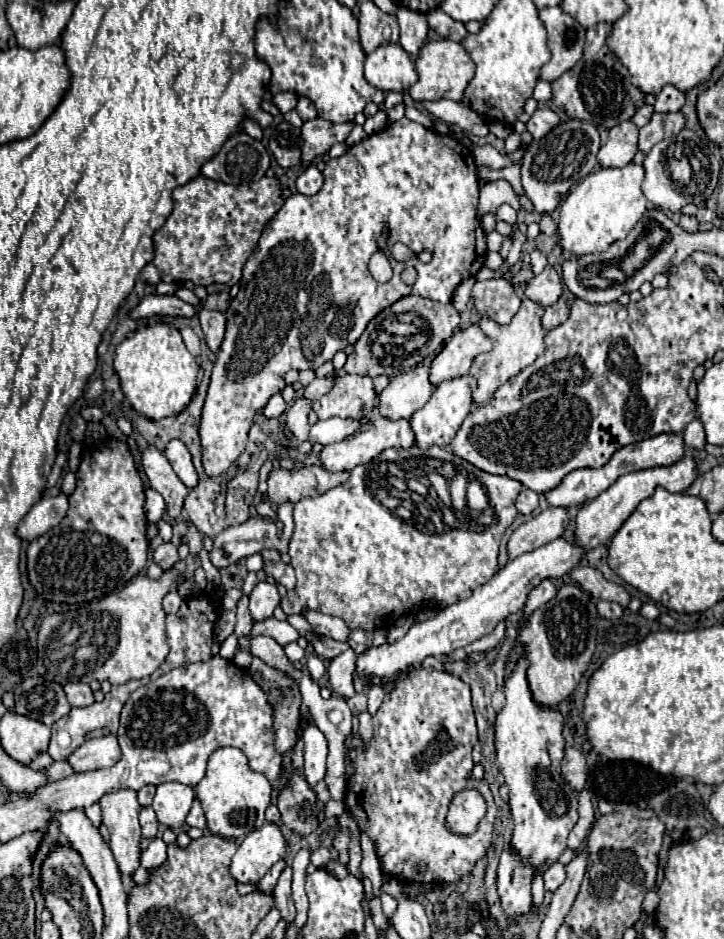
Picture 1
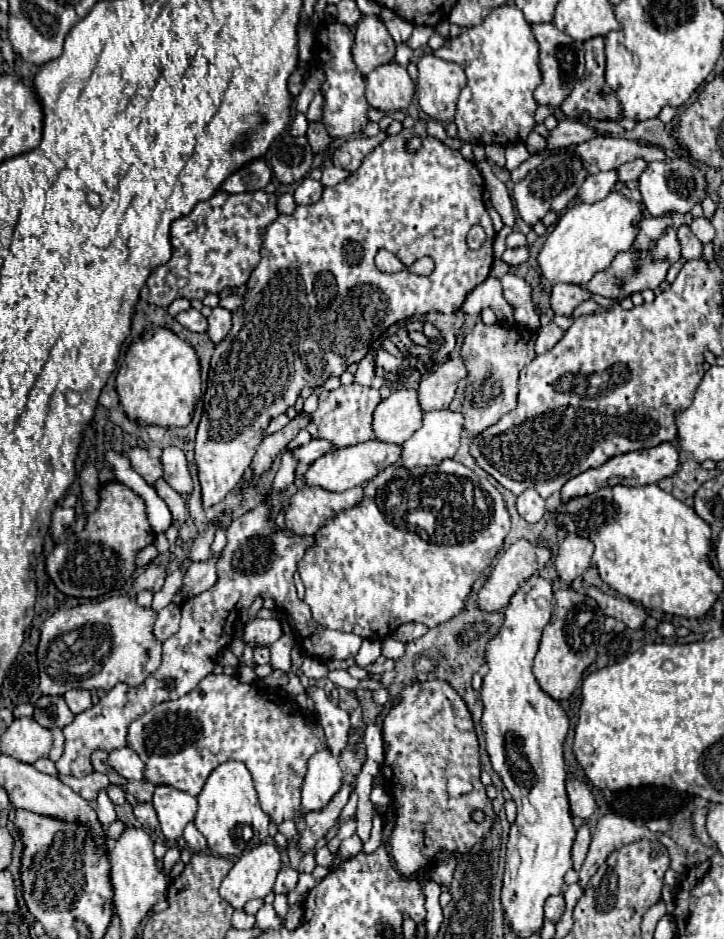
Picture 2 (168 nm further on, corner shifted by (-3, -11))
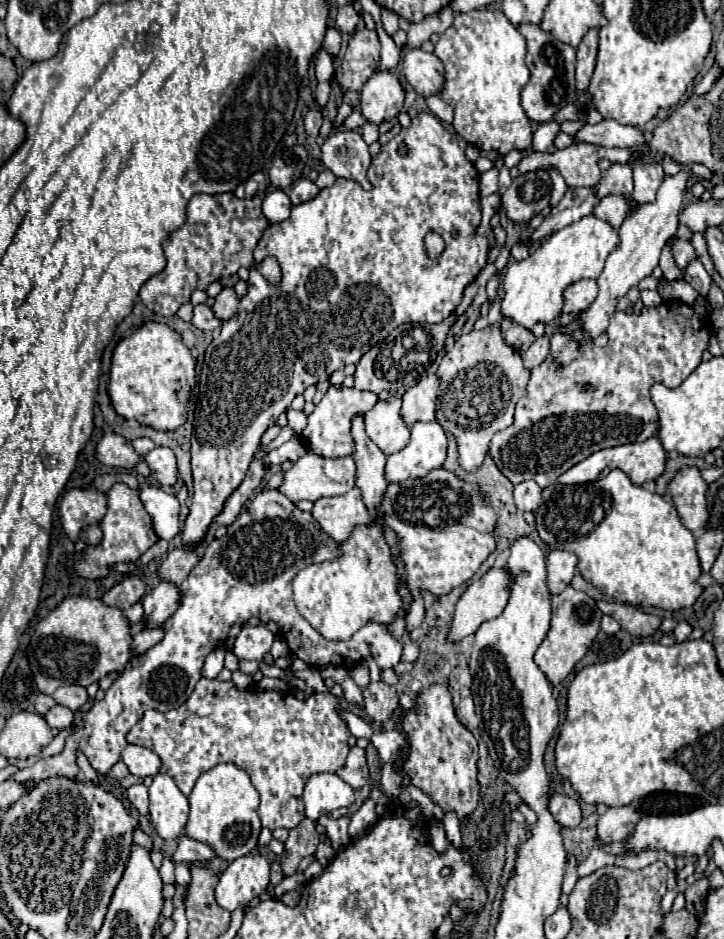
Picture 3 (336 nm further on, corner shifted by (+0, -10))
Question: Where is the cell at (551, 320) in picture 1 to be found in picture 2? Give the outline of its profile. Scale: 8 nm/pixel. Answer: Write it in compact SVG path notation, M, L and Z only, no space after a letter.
M554 321L540 327L536 333L536 347L534 347L536 353L546 353L548 349L552 349L562 339L562 333L564 331Z

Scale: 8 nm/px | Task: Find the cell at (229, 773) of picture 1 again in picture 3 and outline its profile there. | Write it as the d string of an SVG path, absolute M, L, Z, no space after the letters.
M217 764L211 770L203 772L189 794L191 814L185 826L185 834L211 846L211 850L231 862L239 856L245 856L257 848L261 820L257 816L259 794L251 784L247 772L237 768L235 764Z

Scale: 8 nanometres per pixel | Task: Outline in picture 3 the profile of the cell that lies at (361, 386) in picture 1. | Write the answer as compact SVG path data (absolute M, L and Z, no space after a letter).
M329 386L323 400L315 406L311 416L307 418L307 428L303 430L303 440L307 448L319 456L335 458L335 456L349 456L355 452L355 440L351 436L351 420L357 414L369 412L377 404L377 394L367 390L355 390L355 388L335 388Z

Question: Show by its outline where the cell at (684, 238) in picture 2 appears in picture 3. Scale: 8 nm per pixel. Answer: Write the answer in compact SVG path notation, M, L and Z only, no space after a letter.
M675 238L671 242L671 252L673 252L673 258L677 262L679 268L685 268L689 262L695 260L695 250L691 246L689 240L681 240L681 238Z

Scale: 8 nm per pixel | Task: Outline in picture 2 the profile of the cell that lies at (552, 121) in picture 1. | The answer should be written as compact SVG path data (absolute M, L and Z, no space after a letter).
M564 119L558 123L556 129L550 131L548 137L548 147L546 149L556 149L556 147L568 147L572 143L584 143L594 139L598 133L594 127L580 123L580 121L572 121L572 119Z

